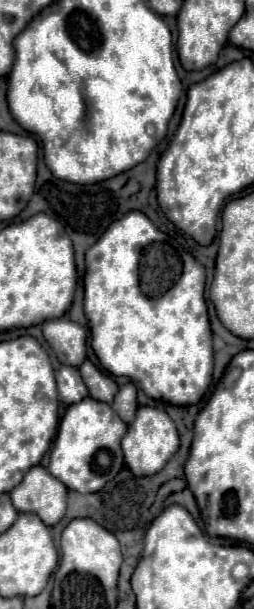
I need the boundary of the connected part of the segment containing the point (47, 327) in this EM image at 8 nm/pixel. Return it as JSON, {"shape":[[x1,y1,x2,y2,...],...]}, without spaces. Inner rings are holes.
{"shape":[[60,317,42,323,42,333,64,365,80,367,86,359,86,331,78,323]]}

